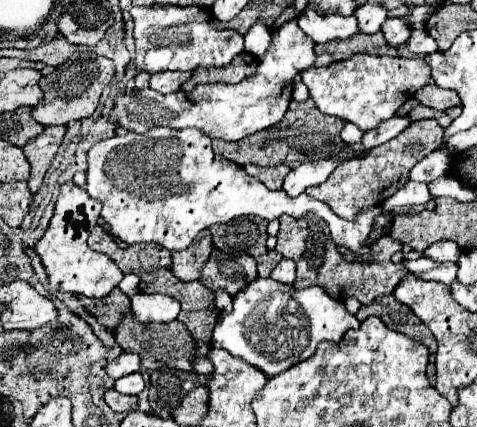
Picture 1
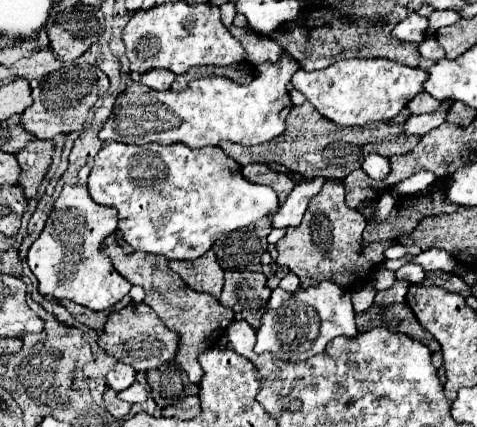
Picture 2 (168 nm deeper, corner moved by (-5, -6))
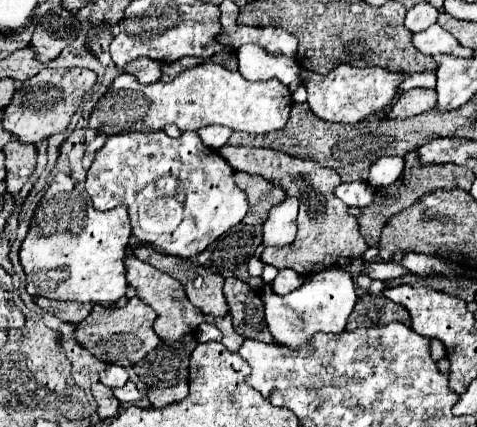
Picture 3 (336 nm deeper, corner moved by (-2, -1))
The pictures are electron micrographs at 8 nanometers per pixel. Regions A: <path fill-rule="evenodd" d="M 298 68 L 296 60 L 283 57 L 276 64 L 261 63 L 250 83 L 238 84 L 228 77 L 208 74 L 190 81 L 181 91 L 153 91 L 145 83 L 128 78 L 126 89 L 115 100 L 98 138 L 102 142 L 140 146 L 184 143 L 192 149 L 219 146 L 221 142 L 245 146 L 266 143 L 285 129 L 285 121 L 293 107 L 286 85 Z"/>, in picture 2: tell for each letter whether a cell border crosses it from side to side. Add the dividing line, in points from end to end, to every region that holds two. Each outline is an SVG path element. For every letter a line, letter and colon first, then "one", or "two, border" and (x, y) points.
A: one

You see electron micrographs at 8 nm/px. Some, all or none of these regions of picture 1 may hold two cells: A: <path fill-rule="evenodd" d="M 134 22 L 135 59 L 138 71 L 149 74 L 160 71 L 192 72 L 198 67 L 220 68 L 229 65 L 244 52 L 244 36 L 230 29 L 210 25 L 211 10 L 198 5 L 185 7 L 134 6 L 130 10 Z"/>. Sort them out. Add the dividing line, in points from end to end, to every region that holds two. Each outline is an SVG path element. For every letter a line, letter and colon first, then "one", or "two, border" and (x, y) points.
A: one

